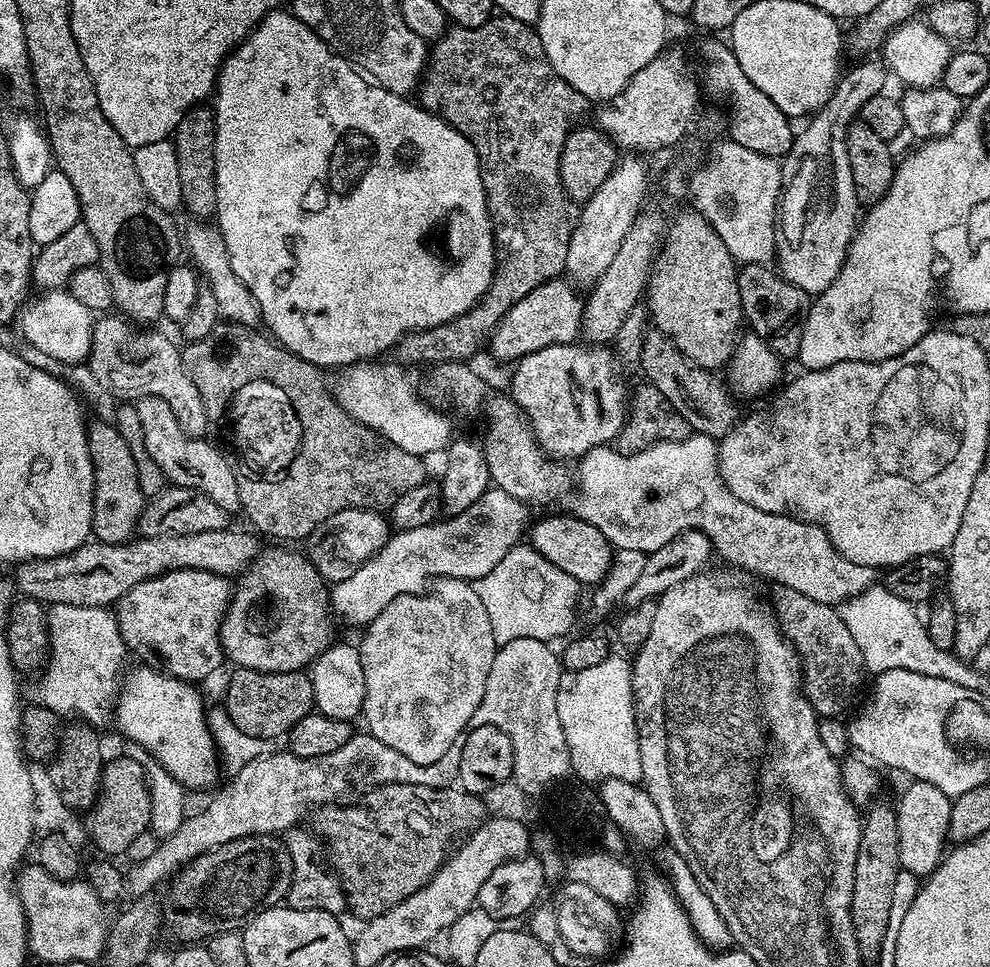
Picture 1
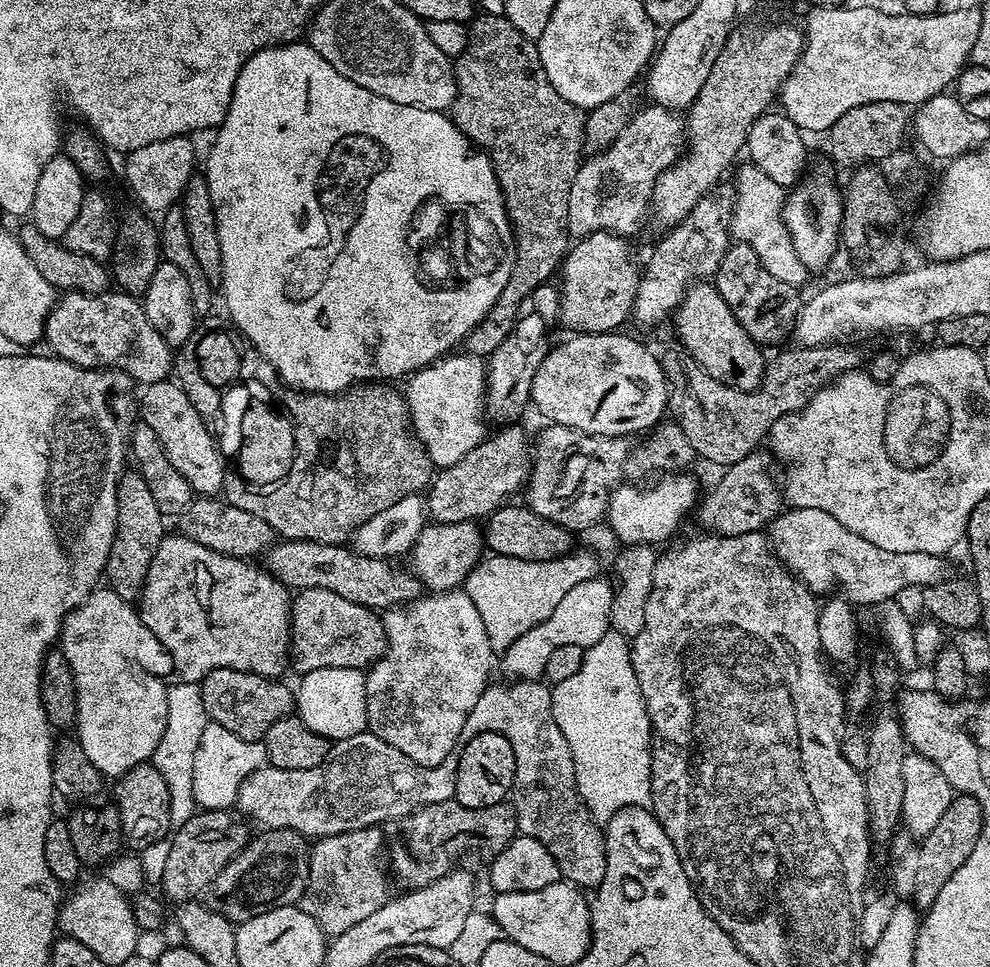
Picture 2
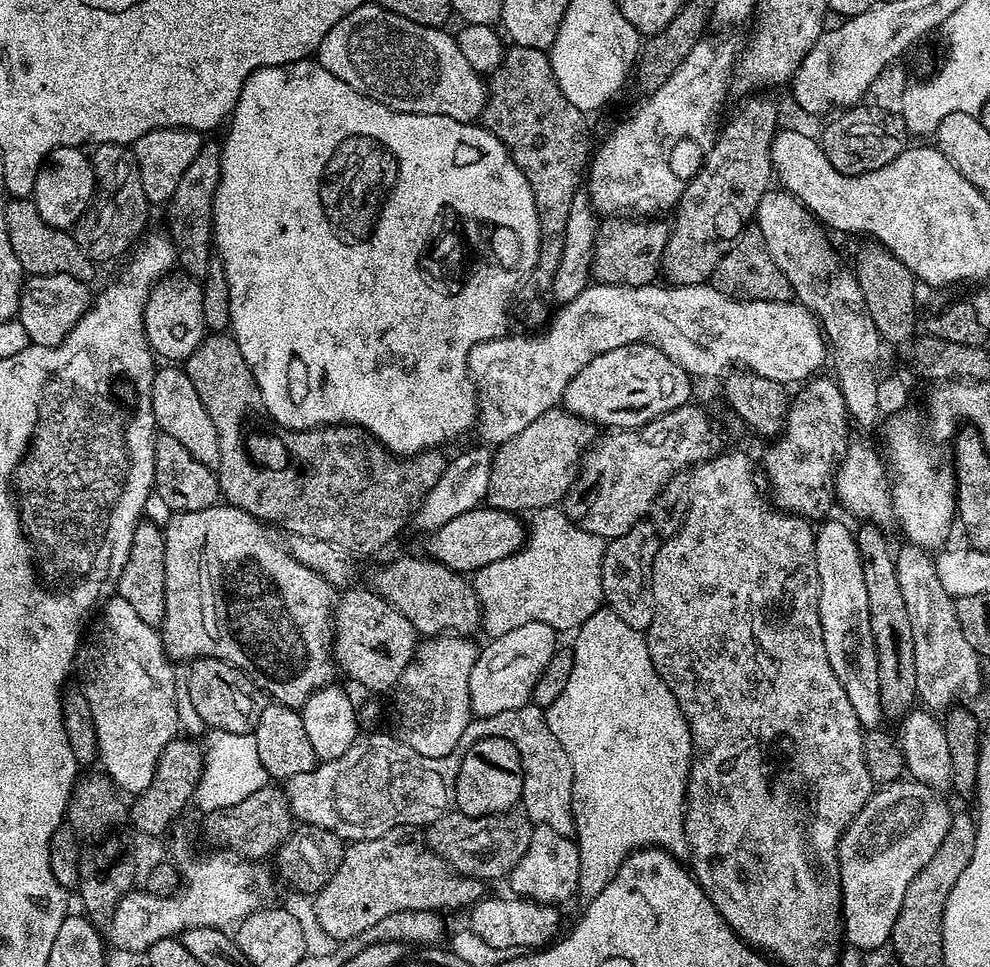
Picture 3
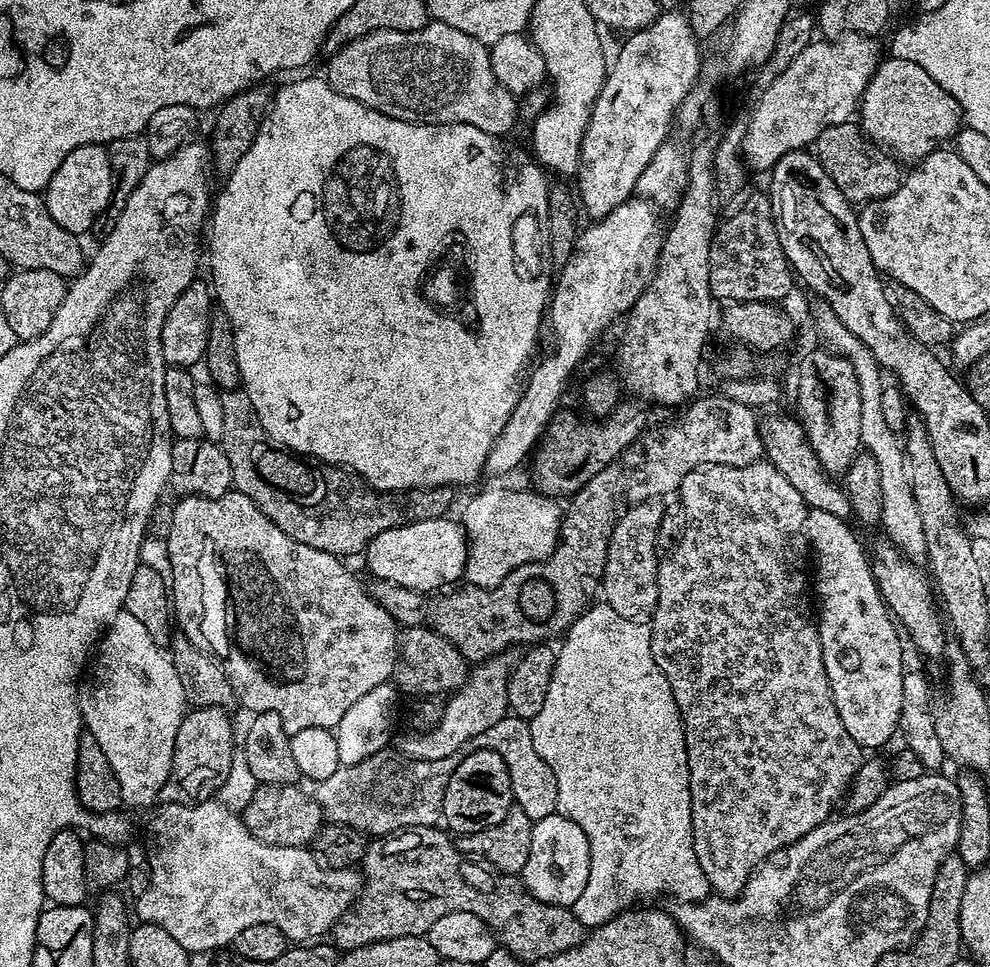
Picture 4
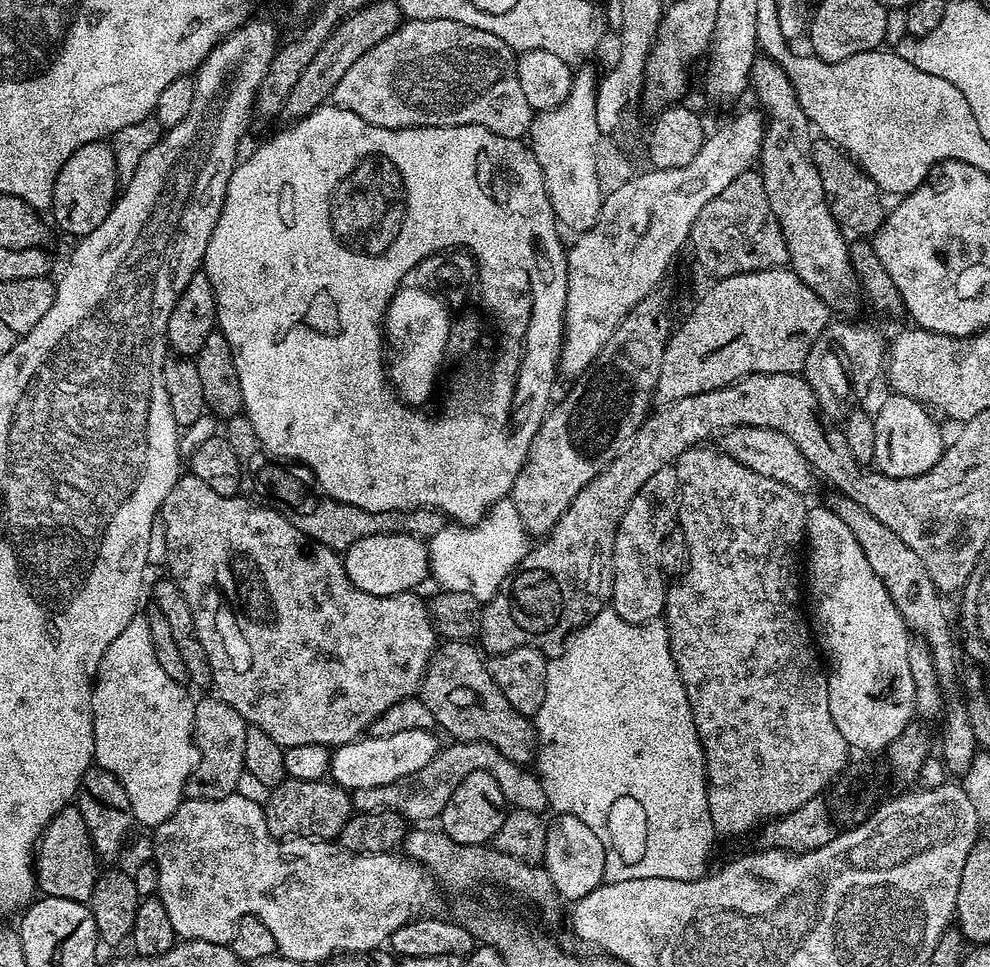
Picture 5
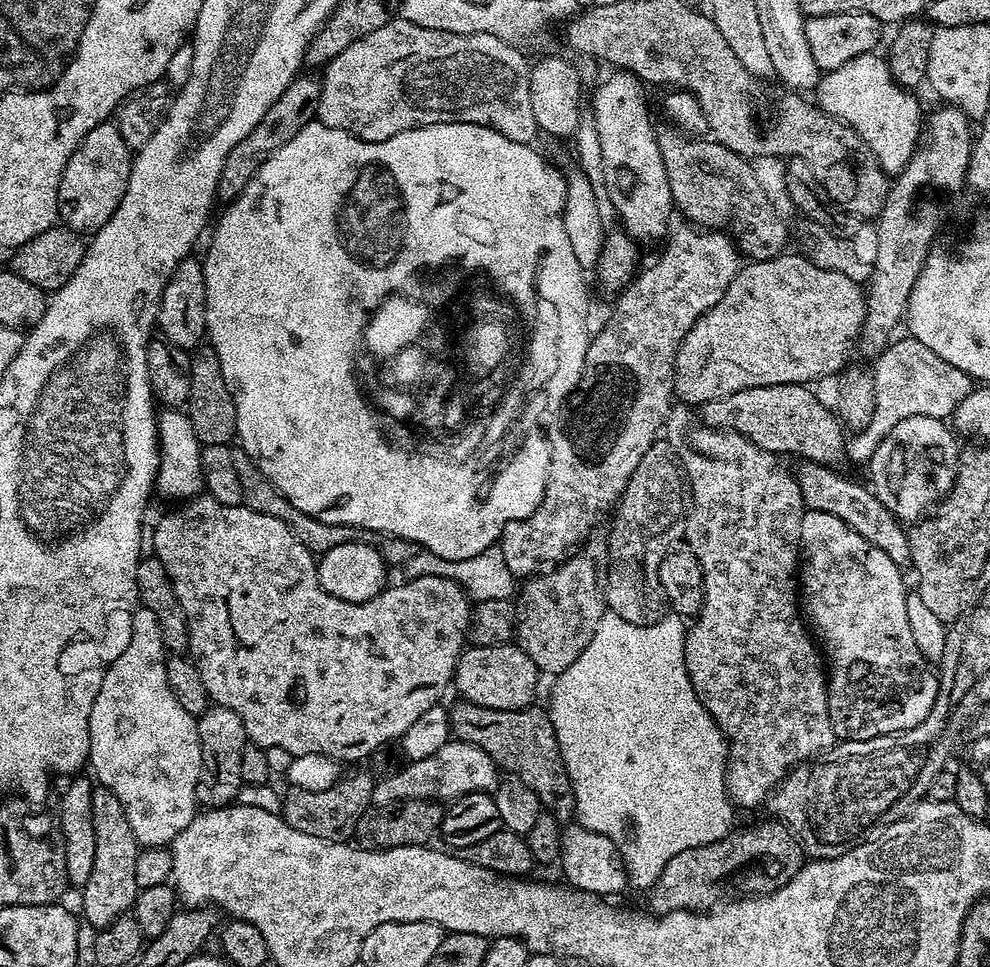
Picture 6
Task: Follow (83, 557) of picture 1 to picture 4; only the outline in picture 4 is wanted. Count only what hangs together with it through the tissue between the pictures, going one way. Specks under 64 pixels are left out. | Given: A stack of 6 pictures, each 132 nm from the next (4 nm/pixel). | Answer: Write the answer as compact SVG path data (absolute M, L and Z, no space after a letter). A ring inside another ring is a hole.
M612 466L604 468L574 493L570 500L572 505L566 508L560 522L560 543L545 560L535 560L518 566L513 572L506 574L506 578L502 578L502 582L493 588L456 586L437 595L433 599L437 600L433 604L431 601L426 612L430 627L439 636L449 640L469 662L489 660L491 656L507 653L509 651L507 648L512 648L515 644L535 646L541 642L551 641L551 636L563 637L585 607L584 576L600 578L604 575L612 528L618 519L616 495L619 492L621 495L622 492L622 484L620 488L619 482L616 481L616 470Z

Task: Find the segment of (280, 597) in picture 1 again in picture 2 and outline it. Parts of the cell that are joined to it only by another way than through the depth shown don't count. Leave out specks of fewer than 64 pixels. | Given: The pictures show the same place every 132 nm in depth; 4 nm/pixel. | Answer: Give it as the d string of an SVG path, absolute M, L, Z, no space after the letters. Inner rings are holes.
M301 588L295 593L290 604L290 664L293 669L297 668L297 673L303 674L323 668L364 670L380 659L380 655L384 653L384 645L384 622L373 609L358 602L350 602L350 598L334 594L334 590Z

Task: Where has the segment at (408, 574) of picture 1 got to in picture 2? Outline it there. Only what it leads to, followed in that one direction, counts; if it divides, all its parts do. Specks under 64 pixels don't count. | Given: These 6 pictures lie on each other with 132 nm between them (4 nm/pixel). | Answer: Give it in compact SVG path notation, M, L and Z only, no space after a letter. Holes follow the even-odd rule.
M467 520L457 524L428 522L418 534L416 545L412 547L410 568L429 593L451 592L457 586L463 585L485 552L486 536L477 521Z

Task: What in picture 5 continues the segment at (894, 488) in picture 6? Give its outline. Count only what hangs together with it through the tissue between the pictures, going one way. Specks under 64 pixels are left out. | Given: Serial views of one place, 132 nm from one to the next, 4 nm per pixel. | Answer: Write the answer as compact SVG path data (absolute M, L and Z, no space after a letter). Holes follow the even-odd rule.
M889 393L874 412L874 464L883 476L890 478L914 478L930 470L942 458L946 447L944 436L937 422L930 416L929 409L921 402Z

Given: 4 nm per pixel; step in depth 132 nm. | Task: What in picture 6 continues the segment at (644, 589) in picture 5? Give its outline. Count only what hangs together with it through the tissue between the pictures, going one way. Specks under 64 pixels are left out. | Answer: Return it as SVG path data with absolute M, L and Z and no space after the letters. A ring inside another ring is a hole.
M664 438L642 454L642 462L638 462L638 470L630 478L626 490L620 495L620 502L611 517L612 529L606 532L608 538L608 603L607 607L618 618L626 618L626 622L634 622L638 626L646 626L658 622L669 615L670 605L662 590L662 582L658 578L658 566L662 566L662 558L666 550L673 544L684 540L684 522L686 519L686 477L684 469L676 458L676 451Z

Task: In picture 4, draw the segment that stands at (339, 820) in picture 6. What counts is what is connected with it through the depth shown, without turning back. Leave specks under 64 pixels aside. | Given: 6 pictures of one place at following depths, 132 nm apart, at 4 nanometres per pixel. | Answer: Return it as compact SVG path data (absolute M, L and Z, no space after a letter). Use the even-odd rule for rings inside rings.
M262 784L254 790L254 798L250 798L250 802L243 810L244 824L250 830L250 834L254 834L254 838L258 838L267 844L274 846L294 846L295 848L303 848L311 845L315 841L316 835L320 833L321 824L325 823L324 812L320 809L315 795L306 793L296 784Z

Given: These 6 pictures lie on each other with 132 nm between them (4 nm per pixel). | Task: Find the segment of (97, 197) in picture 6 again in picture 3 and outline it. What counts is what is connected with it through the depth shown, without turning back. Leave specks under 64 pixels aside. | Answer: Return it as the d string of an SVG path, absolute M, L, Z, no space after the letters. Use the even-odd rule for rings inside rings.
M62 146L54 149L40 165L30 199L38 214L42 214L42 222L68 230L79 222L82 214L91 206L95 192L96 175L89 153L83 147Z

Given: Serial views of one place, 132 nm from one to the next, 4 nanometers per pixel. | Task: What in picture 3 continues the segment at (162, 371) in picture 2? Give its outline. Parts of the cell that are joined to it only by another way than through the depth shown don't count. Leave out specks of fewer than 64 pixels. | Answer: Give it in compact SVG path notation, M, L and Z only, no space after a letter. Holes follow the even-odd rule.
M50 274L49 276L28 276L23 288L20 289L20 310L18 319L20 325L26 330L29 341L38 346L56 348L74 330L74 326L90 307L89 285L78 278L70 278L70 274Z

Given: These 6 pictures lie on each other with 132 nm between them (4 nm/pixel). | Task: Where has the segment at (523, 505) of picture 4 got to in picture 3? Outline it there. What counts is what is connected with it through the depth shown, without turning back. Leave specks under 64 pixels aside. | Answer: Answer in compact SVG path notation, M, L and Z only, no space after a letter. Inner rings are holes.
M559 507L539 508L531 513L530 531L524 541L524 547L498 562L490 562L474 574L476 597L480 600L483 631L495 638L515 630L517 626L526 626L526 622L542 622L555 628L557 633L571 633L580 628L590 614L594 614L604 604L602 590L602 558L605 540L598 534L582 530Z

